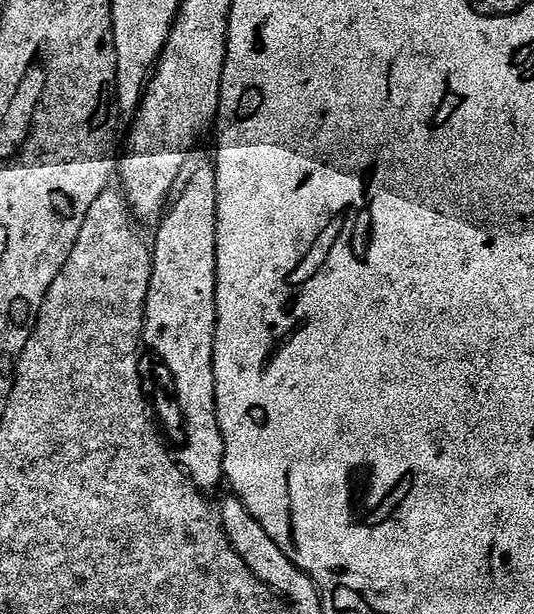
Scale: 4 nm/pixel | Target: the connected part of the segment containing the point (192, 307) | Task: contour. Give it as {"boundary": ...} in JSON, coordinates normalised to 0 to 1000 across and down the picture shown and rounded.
{"boundary":[[[399,269],[371,270],[363,279],[354,279],[352,288],[339,298],[330,321],[316,331],[315,340],[305,347],[294,363],[296,383],[285,388],[285,456],[277,463],[277,482],[273,484],[273,536],[270,539],[270,557],[275,565],[296,575],[300,588],[311,594],[315,607],[326,614],[326,642],[333,647],[333,661],[341,666],[341,687],[348,692],[348,728],[341,733],[341,741],[331,741],[330,751],[339,759],[341,767],[354,775],[358,785],[380,801],[395,801],[408,790],[418,790],[419,774],[419,710],[412,704],[412,691],[404,678],[404,645],[401,643],[401,555],[404,554],[404,358],[408,357],[408,334],[404,332],[404,280]]]}

